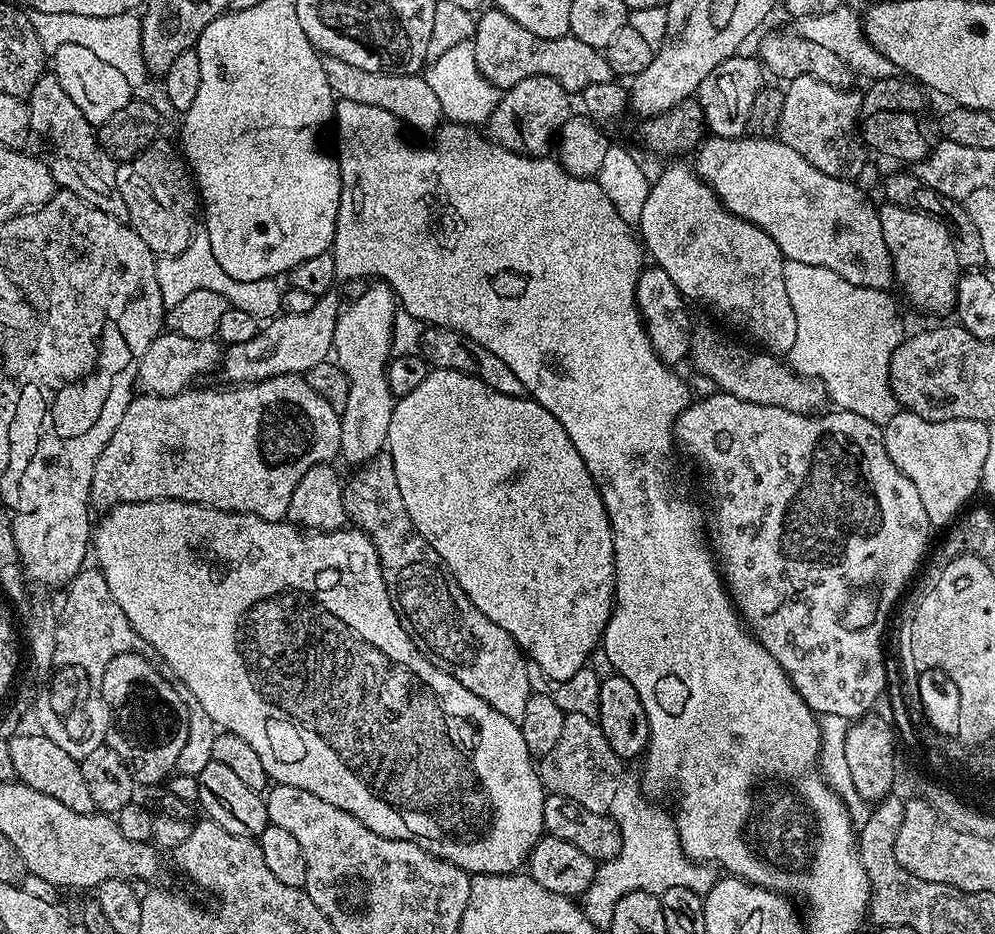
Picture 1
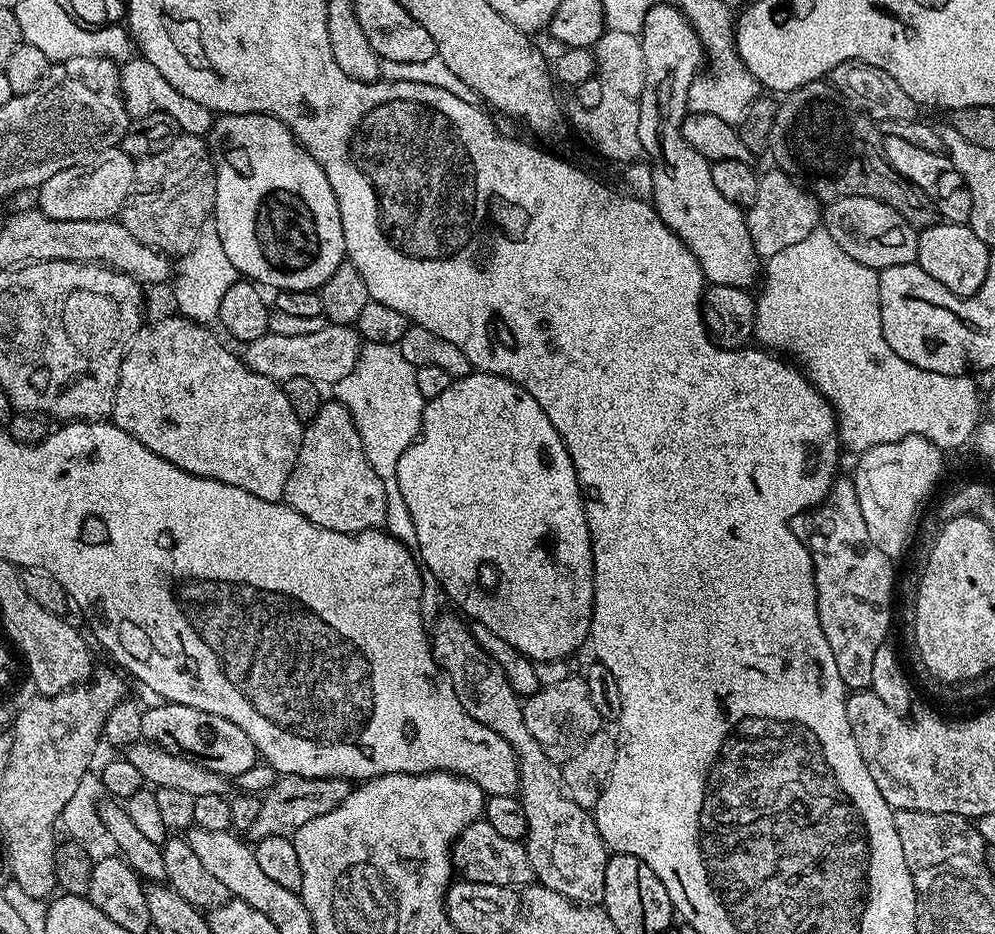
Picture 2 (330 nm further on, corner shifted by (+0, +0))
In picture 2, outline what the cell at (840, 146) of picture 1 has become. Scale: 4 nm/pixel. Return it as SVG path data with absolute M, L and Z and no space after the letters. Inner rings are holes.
M771 171L760 176L756 202L746 212L754 250L762 258L778 254L778 250L786 250L786 246L794 246L794 242L802 242L806 234L822 224L821 201L803 183L795 184L789 173Z

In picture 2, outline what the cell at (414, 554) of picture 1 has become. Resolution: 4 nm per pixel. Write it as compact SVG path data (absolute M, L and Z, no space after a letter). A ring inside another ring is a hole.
M441 614L431 625L432 656L439 664L440 669L444 671L445 676L448 677L448 681L452 683L453 690L458 694L458 702L462 702L466 714L470 714L470 718L482 722L482 726L494 730L494 734L504 738L514 750L520 775L518 799L528 823L526 847L533 877L542 887L562 894L567 900L573 900L575 904L599 905L604 898L604 875L610 852L604 839L598 834L593 813L589 809L578 806L578 802L574 802L568 797L567 792L564 791L564 774L561 765L557 761L546 758L546 750L542 750L542 746L538 746L538 742L534 742L534 734L530 734L530 730L526 730L526 718L521 697L517 696L516 691L510 686L510 682L506 682L506 674L494 662L494 658L490 658L490 654L486 654L483 646L476 641L475 631L459 615L456 616Z

